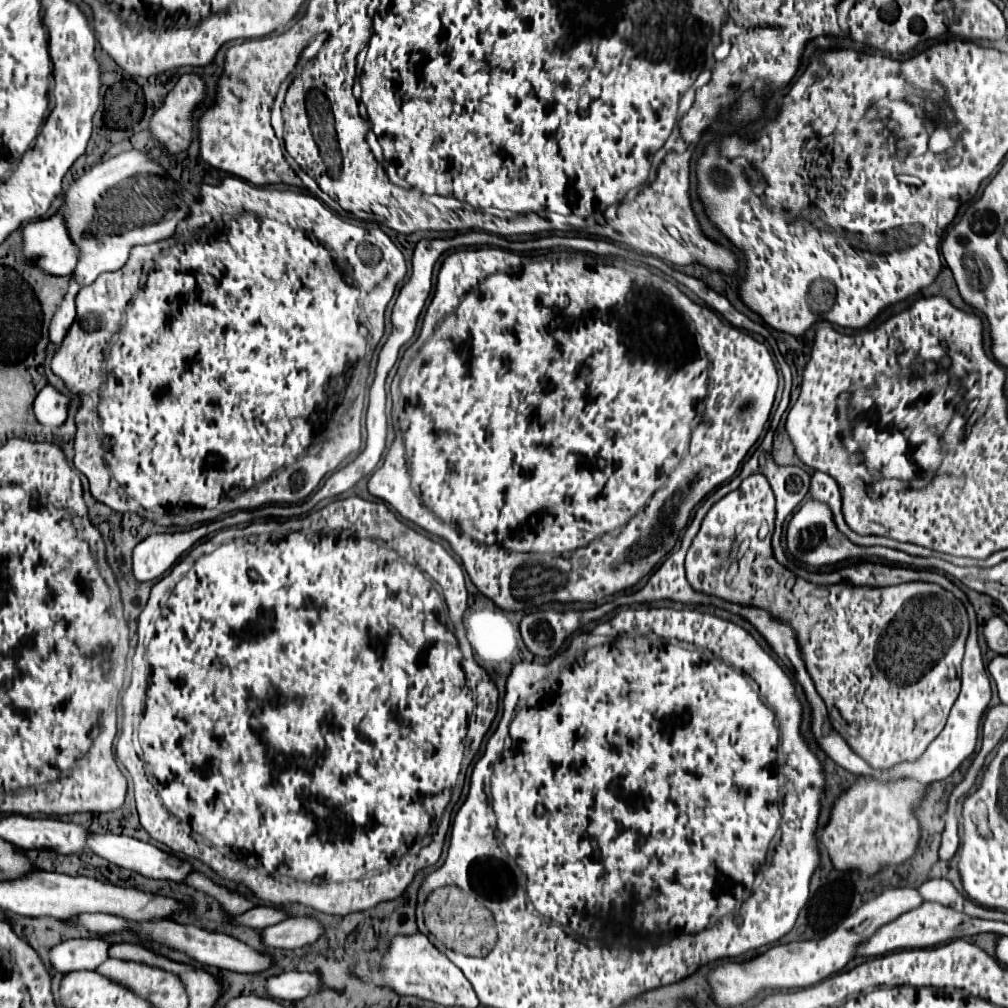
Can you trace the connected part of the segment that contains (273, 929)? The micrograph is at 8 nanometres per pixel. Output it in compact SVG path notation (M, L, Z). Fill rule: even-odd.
M285 919L281 923L265 927L261 933L261 943L267 949L297 949L317 941L321 935L321 925L315 919Z

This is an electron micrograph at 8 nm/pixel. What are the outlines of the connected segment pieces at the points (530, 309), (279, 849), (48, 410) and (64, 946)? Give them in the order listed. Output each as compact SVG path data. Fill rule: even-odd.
M495 247L453 253L457 250L451 249L444 252L435 263L431 292L418 319L414 336L401 348L398 360L401 359L404 352L405 355L403 355L401 363L395 364L386 379L386 390L389 390L391 385L390 395L395 415L401 407L401 399L404 398L404 386L409 386L405 411L399 415L399 427L403 431L403 437L400 429L395 428L395 423L393 423L393 428L389 429L387 434L388 445L393 442L394 438L395 440L385 455L383 467L377 469L369 479L369 493L387 501L401 517L413 521L415 525L427 529L433 535L445 539L451 545L451 549L461 557L463 567L467 569L475 587L485 597L489 597L497 607L501 607L505 611L527 611L527 609L535 609L535 607L539 607L543 603L551 603L551 601L597 603L607 595L613 595L627 587L633 587L641 577L649 575L655 569L655 565L659 565L661 559L671 549L673 549L671 553L679 550L681 538L677 540L677 535L678 537L683 536L685 530L681 531L681 529L687 525L687 521L690 522L694 517L698 508L695 505L707 493L711 493L725 481L733 479L739 473L747 453L750 457L759 447L769 428L769 423L766 426L765 423L769 421L771 409L774 407L775 410L778 406L784 389L782 374L779 371L779 375L777 375L775 362L769 348L753 339L751 335L735 329L731 323L721 319L713 309L693 303L673 283L663 281L661 277L647 271L645 267L635 267L635 265L627 265L627 263L623 267L623 263L615 263L615 261L605 263L603 259L599 261L597 257L591 257L585 253L567 253L567 251L549 253L549 255L535 257L535 259L525 259L521 255L515 255L515 253ZM693 336L697 346L705 351L703 357L693 353ZM691 361L697 361L697 367L683 369ZM553 533L561 533L561 553L559 555L555 551L551 551L551 553L521 553L521 551L549 551L547 535L551 535L551 547L553 547Z
M353 495L353 497L347 497L347 499L339 499L339 501L333 501L333 503L329 503L329 505L327 505L327 507L323 507L323 509L319 509L319 511L313 511L313 513L311 513L311 517L309 517L309 515L307 515L307 517L303 517L303 519L295 519L295 521L293 521L293 519L291 519L291 521L285 521L285 523L277 523L277 520L272 520L272 521L271 521L271 520L269 520L269 523L251 523L251 525L247 525L247 527L243 527L243 529L239 529L239 527L231 527L231 528L229 528L229 529L224 529L224 530L221 530L221 531L220 531L220 532L218 532L218 533L217 533L217 534L216 534L216 535L215 535L215 536L213 536L213 537L211 537L211 538L208 538L208 539L207 539L207 540L206 540L206 541L205 541L205 542L202 542L202 543L201 543L201 544L199 544L199 545L197 545L197 546L195 546L195 548L194 548L194 547L193 547L193 548L192 548L192 549L191 549L191 550L190 550L190 551L189 551L189 553L188 553L188 554L187 554L187 555L186 555L186 556L185 556L185 557L184 557L184 558L183 558L183 561L181 561L181 563L179 563L179 565L175 565L175 567L173 567L173 569L171 569L171 573L169 573L169 575L165 575L165 577L163 577L163 579L161 579L161 581L157 581L157 583L155 583L155 585L153 585L153 589L151 589L151 591L150 591L150 596L149 596L149 599L148 599L148 601L147 601L147 605L146 605L146 606L145 606L145 611L142 611L142 613L141 613L141 614L140 614L140 615L139 615L139 623L138 623L138 629L137 629L137 634L138 634L138 643L137 643L137 647L136 647L136 654L134 654L134 657L133 657L133 660L132 660L132 665L133 665L133 670L132 670L132 678L131 678L131 679L132 679L132 681L131 681L131 685L129 685L129 688L128 688L128 689L127 689L127 691L126 691L126 693L125 693L125 695L123 695L123 703L122 703L122 705L123 705L123 715L122 715L122 733L121 733L121 738L120 738L120 739L118 739L118 742L117 742L117 745L116 745L116 751L115 751L115 753L116 753L116 758L117 758L117 760L118 760L118 763L119 763L119 764L120 764L120 765L123 765L123 767L125 767L125 769L127 769L127 773L129 773L129 775L131 775L131 779L133 779L133 787L135 787L135 801L137 801L137 811L139 811L139 819L141 819L141 825L143 825L143 829L145 829L145 831L147 831L147 833L149 833L149 835L151 835L151 837L153 837L153 839L155 839L155 841L159 841L159 843L163 843L163 845L167 845L167 847L169 847L169 849L171 849L171 851L173 851L173 853L183 853L183 855L187 855L187 857L193 857L193 859L199 859L199 861L201 861L201 863L205 863L205 865L209 865L209 867L211 867L211 869L213 869L213 871L215 871L215 873L217 873L217 875L219 875L219 877L221 877L221 879L227 879L227 881L235 881L235 883L241 883L241 885L245 885L245 887L247 887L247 889L249 889L249 891L251 891L251 893L253 893L253 895L255 895L255 897L259 897L259 899L261 899L261 901L265 901L265 903L271 903L271 905L287 905L287 903L301 903L301 905L305 905L305 907L313 907L313 909L315 909L315 911L321 911L321 913L331 913L331 915L349 915L349 913L355 913L355 911L363 911L363 909L369 909L369 907L375 907L375 905L377 905L377 903L381 903L381 901L389 901L389 899L395 899L395 897L397 897L397 895L401 895L401 893L403 893L403 891L405 891L405 889L407 889L407 885L409 885L409 883L411 883L411 881L413 881L413 877L415 877L415 873L417 873L417 871L419 871L419 869L425 869L425 867L429 867L429 865L435 865L435 863L437 863L437 859L439 859L439 857L441 857L441 849L443 849L443 845L444 845L444 841L445 841L445 837L446 837L446 835L447 835L447 832L448 832L448 830L449 830L449 828L450 828L450 823L451 823L451 812L452 812L452 809L453 809L453 807L454 807L454 805L455 805L455 804L456 804L456 803L457 803L457 801L458 801L458 800L459 800L459 798L460 798L460 795L461 795L461 793L456 793L456 792L461 792L461 790L462 790L462 787L463 787L463 784L464 784L464 780L465 780L465 775L466 775L466 771L467 771L467 768L468 768L468 766L469 766L469 764L470 764L470 762L471 762L471 761L472 761L472 759L473 759L473 757L474 757L474 755L475 755L475 754L476 754L476 753L477 753L477 752L478 752L478 750L479 750L479 743L481 743L481 739L483 739L483 735L485 735L485 733L487 733L487 731L488 731L488 729L489 729L489 728L490 728L490 726L491 726L491 724L492 724L492 722L493 722L493 720L494 720L494 718L495 718L495 716L496 716L496 714L497 714L497 697L499 697L499 693L497 693L497 687L495 687L495 683L493 683L493 681L491 681L491 679L489 679L489 675L487 675L487 673L485 673L485 671L483 671L483 669L481 669L481 667L479 667L479 665L477 665L477 662L476 662L476 661L475 661L475 659L474 659L474 656L473 656L473 652L472 652L472 648L471 648L471 645L470 645L470 643L469 643L469 641L468 641L468 639L467 639L467 636L466 636L466 630L465 630L465 629L464 629L464 627L463 627L463 624L462 624L462 623L463 623L463 616L464 616L464 613L465 613L465 609L467 609L467 608L468 608L468 598L469 598L469 594L468 594L468 591L467 591L467 589L465 589L465 577L464 577L464 571L463 571L463 568L462 568L462 566L461 566L461 564L460 564L460 563L459 563L459 562L458 562L458 561L457 561L457 560L456 560L456 559L453 559L453 557L451 557L451 555L449 555L449 553L447 553L447 551L445 551L445 547L443 547L443 545L441 545L441 543L437 543L437 541L433 541L433 539L429 539L429 537L425 537L425 535L421 535L421 533L417 533L417 531L413 531L413 529L411 529L411 527L409 527L409 525L405 525L405 523L403 523L403 521L399 521L399 519L397 519L397 517L395 517L395 513L391 513L391 511L389 511L389 509L387 509L387 505L385 505L385 503L377 503L377 501L367 501L367 499L361 499L361 497L357 497L357 495ZM133 739L135 739L135 745L137 745L137 747L139 747L139 745L141 745L141 757L143 757L143 759L141 759L141 757L139 757L139 753L137 753L137 751L135 751L135 745L133 745ZM463 741L465 741L465 747L468 747L468 749L467 749L467 751L465 751L465 754L464 754L464 760L463 760L463 764L462 764L462 769L461 769L461 772L460 772L460 774L459 774L459 767L461 767L461 759L463 759Z
M45 385L33 403L35 419L41 425L59 427L67 419L67 403L69 403L69 399L65 395L61 395L55 387Z
M71 939L49 949L49 965L59 973L95 969L107 955L109 943L103 939Z

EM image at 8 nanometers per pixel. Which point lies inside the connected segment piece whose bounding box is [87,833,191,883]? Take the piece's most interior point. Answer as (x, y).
(126, 852)

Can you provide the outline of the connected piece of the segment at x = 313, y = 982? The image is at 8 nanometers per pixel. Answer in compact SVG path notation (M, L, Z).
M299 971L273 975L265 983L265 993L271 999L297 1001L305 995L311 995L313 991L317 991L317 975L299 973Z

